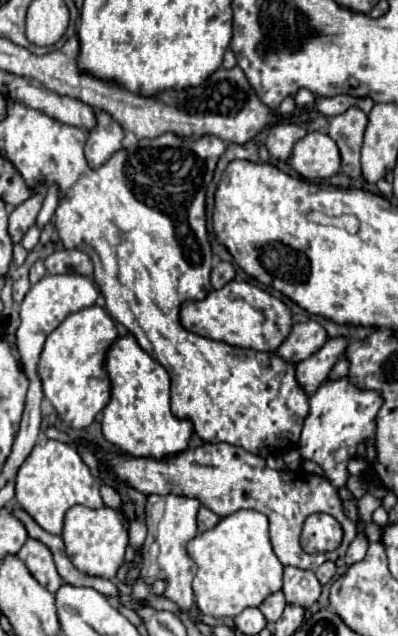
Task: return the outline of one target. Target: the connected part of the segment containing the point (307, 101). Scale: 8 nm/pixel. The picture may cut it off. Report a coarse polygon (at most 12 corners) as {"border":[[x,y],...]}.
{"border":[[300,89],[294,101],[300,109],[312,109],[316,97],[308,89]]}

